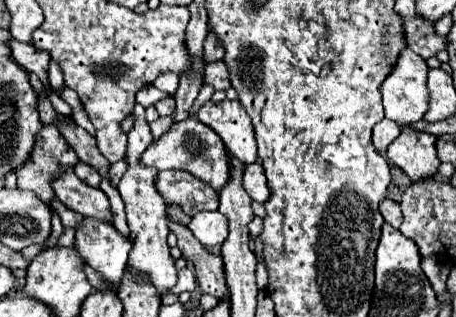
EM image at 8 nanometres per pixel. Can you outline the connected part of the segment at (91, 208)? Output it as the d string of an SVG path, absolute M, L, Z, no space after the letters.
M73 171L61 175L61 179L53 183L53 189L57 191L57 199L69 209L73 209L75 213L81 213L83 217L99 219L103 223L113 223L111 203L107 195L101 189L93 189L81 183L81 179L77 179Z

